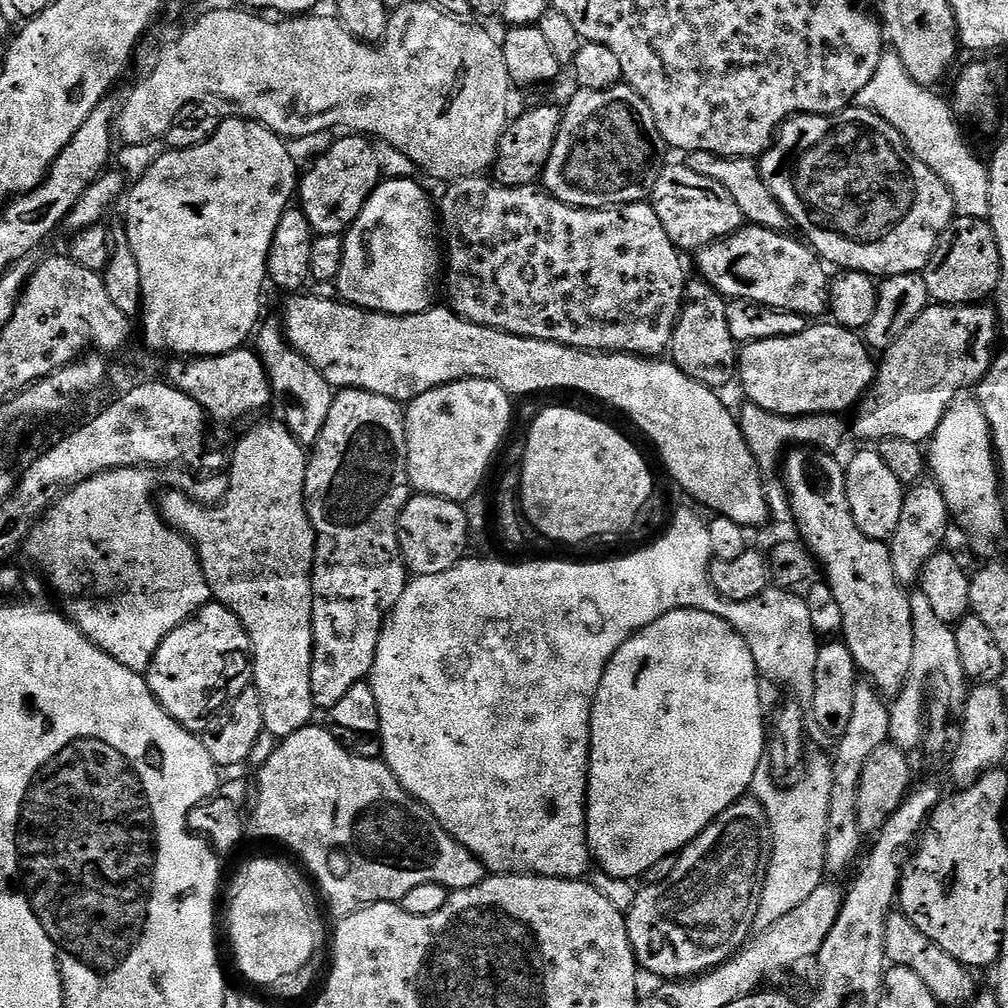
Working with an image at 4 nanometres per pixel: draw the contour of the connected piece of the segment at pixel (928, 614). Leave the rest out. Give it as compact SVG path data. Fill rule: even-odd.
M919 590L911 591L909 600L911 602L911 618L914 621L912 672L908 676L908 681L903 691L891 703L889 709L891 714L889 741L904 751L912 752L914 748L919 749L921 747L926 731L926 707L928 701L926 684L930 675L934 673L942 674L951 690L958 692L964 686L966 674L962 670L961 659L958 655L955 629L938 617L924 592Z

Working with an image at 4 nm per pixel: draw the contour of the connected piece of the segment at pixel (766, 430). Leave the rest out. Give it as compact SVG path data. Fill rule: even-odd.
M751 402L745 405L745 408L738 412L740 429L761 469L768 470L775 464L777 467L785 453L793 446L815 446L825 450L836 450L844 440L844 424L840 421L843 419L839 415L779 416L762 410Z

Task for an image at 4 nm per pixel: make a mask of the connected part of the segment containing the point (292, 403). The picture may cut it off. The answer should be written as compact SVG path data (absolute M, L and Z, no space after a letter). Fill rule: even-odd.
M279 319L259 325L254 336L254 351L266 370L268 380L272 383L273 393L279 399L281 396L282 399L288 400L288 409L284 412L285 417L283 416L288 429L299 444L315 445L322 434L322 426L326 426L326 418L330 418L330 406L334 406L336 392L332 384L326 382L326 378L297 348L293 348Z

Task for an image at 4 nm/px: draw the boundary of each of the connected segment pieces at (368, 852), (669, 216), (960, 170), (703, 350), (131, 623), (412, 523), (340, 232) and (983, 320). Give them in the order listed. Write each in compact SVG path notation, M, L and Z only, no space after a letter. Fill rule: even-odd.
M309 726L283 737L277 743L274 754L270 754L270 762L266 762L258 770L257 776L260 777L256 780L256 805L252 808L252 816L250 812L250 828L251 831L253 828L258 835L265 836L268 840L277 840L278 843L293 848L304 859L305 866L316 875L316 880L320 883L320 888L324 891L324 896L328 899L328 904L332 907L332 912L336 918L349 916L351 912L357 912L358 909L365 908L367 904L377 904L387 900L398 902L406 894L410 894L410 890L414 890L414 886L422 886L425 882L441 884L444 888L457 892L458 890L466 890L470 886L478 886L486 879L486 869L482 861L474 854L470 854L470 850L466 850L466 846L459 844L440 825L438 818L434 818L434 814L429 808L425 804L418 803L400 785L398 778L388 769L388 765L384 763L383 759L371 760L365 756L354 754L345 748L327 727L325 727L326 729L316 727Z
M684 162L665 163L662 174L658 174L650 203L658 214L658 222L666 226L670 242L674 242L681 250L699 250L716 240L725 240L746 224L742 210L738 210L738 202L730 198L726 186L718 186L718 182L713 182L710 178L694 174L694 170L690 170Z
M885 51L878 62L878 70L874 70L874 78L858 90L855 107L865 108L881 116L906 142L906 146L914 153L950 190L956 203L956 211L960 216L969 216L979 220L988 220L990 214L990 178L989 165L984 164L972 153L970 145L964 141L960 133L961 121L958 119L951 103L940 96L935 96L931 87L914 82L902 66L902 58L894 51Z
M702 278L693 279L688 286L686 303L680 311L670 349L671 363L676 364L682 374L713 390L721 390L738 376L738 345L730 334L730 325L726 323L727 305L728 300L716 292L714 286Z
M115 468L82 482L78 487L70 489L45 516L40 517L35 530L28 535L26 545L26 552L32 555L33 562L44 567L45 573L43 572L43 575L46 577L51 591L53 593L61 592L58 604L64 615L73 624L79 626L82 634L86 634L86 638L90 638L90 642L94 642L94 646L101 648L110 658L122 662L122 666L141 674L147 673L158 646L162 646L165 638L178 626L182 626L191 616L196 615L200 609L206 607L212 600L212 591L206 582L206 574L200 565L200 555L196 552L195 544L187 536L181 536L175 528L170 527L168 521L160 515L157 501L154 499L157 495L156 476L157 473L150 468ZM88 568L94 570L94 574L96 574L96 580L94 580L94 584L96 584L94 594L96 596L88 596Z
M413 495L402 510L400 526L400 555L412 576L442 574L459 560L465 559L464 547L470 539L467 516L457 501L443 500L437 496Z
M344 134L336 139L330 150L326 150L326 154L314 161L305 176L303 173L298 184L298 207L306 214L317 237L343 237L358 214L362 214L370 194L382 183L380 158L376 150L377 145L369 137Z
M933 303L883 352L872 387L854 409L856 432L862 439L906 438L919 445L931 441L949 408L957 403L956 395L963 388L975 389L996 359L996 335L1002 324L995 307L984 307L988 306Z

